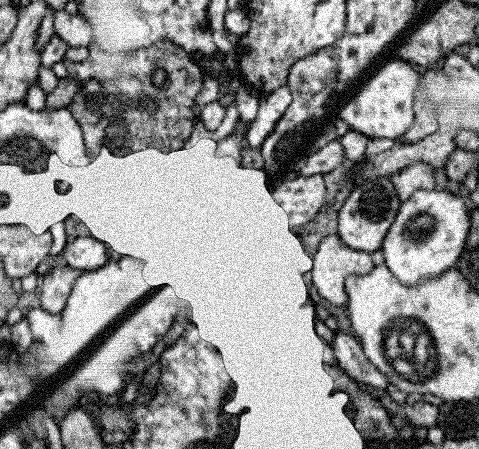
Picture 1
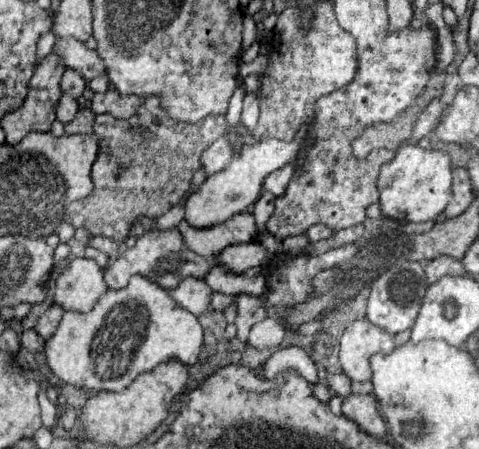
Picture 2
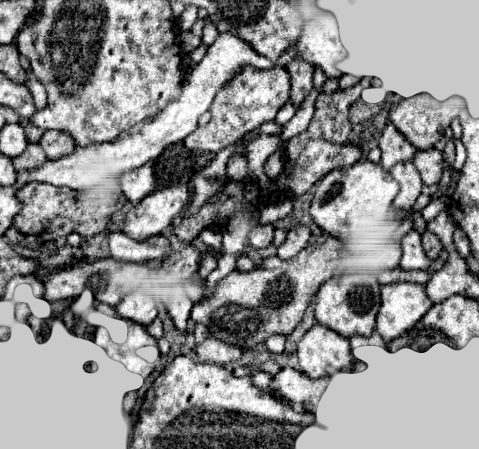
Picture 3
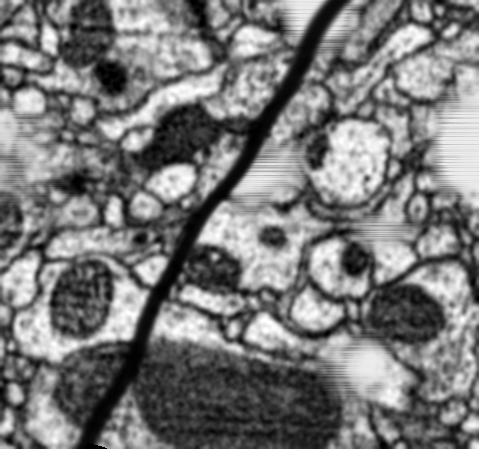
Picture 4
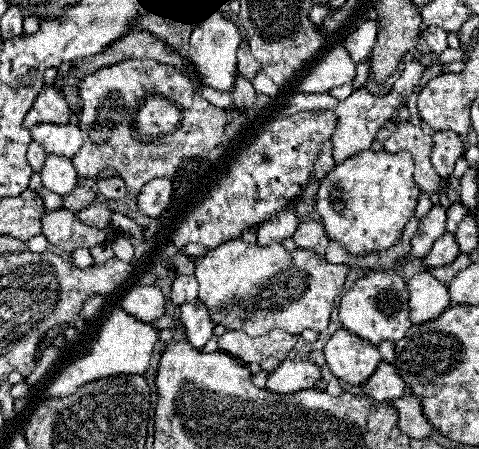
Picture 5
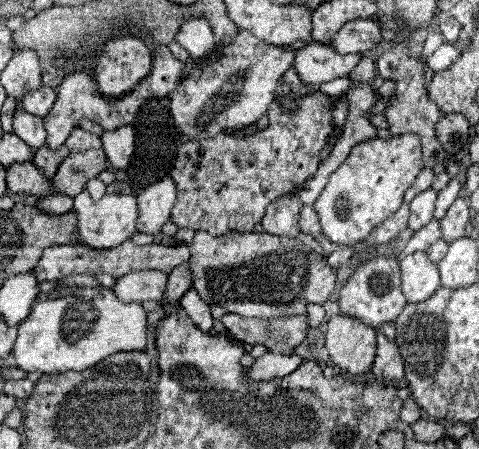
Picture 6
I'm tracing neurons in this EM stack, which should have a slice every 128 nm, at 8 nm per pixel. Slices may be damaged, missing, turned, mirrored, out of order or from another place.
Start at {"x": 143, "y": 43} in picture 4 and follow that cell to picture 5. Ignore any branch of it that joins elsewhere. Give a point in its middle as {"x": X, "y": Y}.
{"x": 108, "y": 97}

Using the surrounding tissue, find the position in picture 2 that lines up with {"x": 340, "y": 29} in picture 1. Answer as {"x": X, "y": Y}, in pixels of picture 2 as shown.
{"x": 358, "y": 70}

